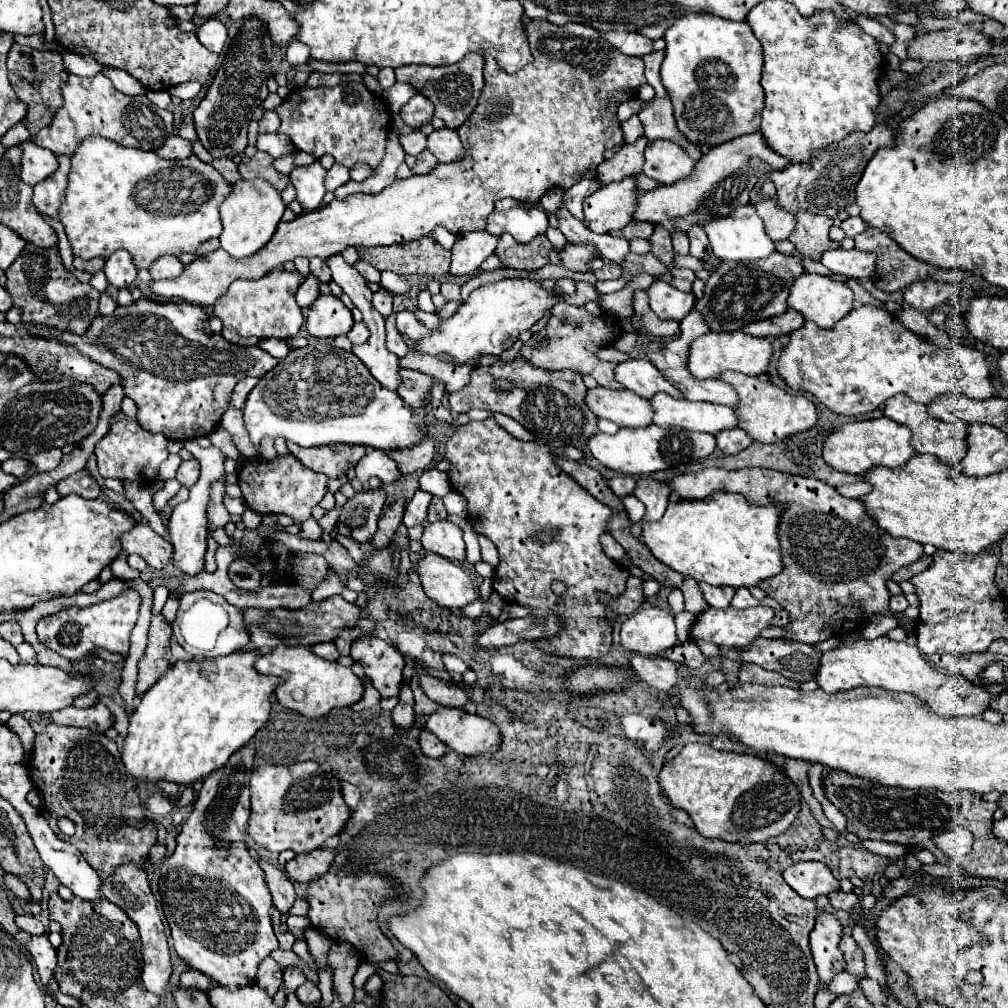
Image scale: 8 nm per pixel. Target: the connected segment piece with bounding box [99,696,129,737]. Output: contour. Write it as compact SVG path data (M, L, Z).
M102 696L99 702L107 706L111 713L115 715L114 728L120 735L125 737L127 735L129 725L129 716L126 714L125 710L107 696Z

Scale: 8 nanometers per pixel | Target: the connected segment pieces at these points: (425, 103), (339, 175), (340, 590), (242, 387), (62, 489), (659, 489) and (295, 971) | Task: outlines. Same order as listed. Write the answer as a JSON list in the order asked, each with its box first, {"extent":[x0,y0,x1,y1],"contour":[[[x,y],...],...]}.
[{"extent":[401,94,433,128],"contour":[[[415,94],[403,108],[401,108],[401,120],[411,126],[411,128],[419,128],[427,122],[431,122],[433,118],[433,104],[429,98]]]},{"extent":[325,164,349,192],"contour":[[[333,164],[333,168],[325,176],[325,188],[329,192],[335,192],[339,186],[347,184],[347,180],[349,180],[349,168],[345,168],[341,164]]]},{"extent":[311,566,358,603],"contour":[[[327,566],[327,574],[325,574],[323,582],[311,592],[311,596],[313,596],[313,600],[325,600],[325,598],[336,594],[341,594],[344,599],[351,603],[355,603],[358,597],[355,591],[343,586],[339,574],[331,566]]]},{"extent":[229,378,259,410],"contour":[[[245,378],[245,380],[241,380],[241,382],[235,386],[235,390],[231,392],[229,406],[231,406],[231,408],[237,408],[237,410],[241,410],[241,408],[245,406],[247,394],[251,392],[251,388],[253,388],[257,382],[259,382],[257,378]]]},{"extent":[57,470,101,498],"contour":[[[81,470],[73,476],[63,478],[57,484],[57,492],[59,496],[69,496],[69,494],[77,494],[81,498],[99,498],[101,496],[101,488],[95,482],[93,476],[89,476],[87,470]]]},{"extent":[631,478,669,536],"contour":[[[641,478],[637,482],[637,488],[635,488],[635,496],[647,506],[647,514],[641,522],[632,524],[631,530],[635,536],[641,534],[641,526],[645,520],[659,520],[667,508],[667,502],[669,502],[669,486],[665,482],[657,482],[653,478]]]},{"extent":[283,966,307,992],"contour":[[[291,966],[291,968],[287,968],[285,974],[283,974],[283,984],[285,984],[285,988],[287,988],[289,992],[295,992],[305,980],[307,980],[307,978],[305,978],[305,972],[303,972],[299,966]]]}]

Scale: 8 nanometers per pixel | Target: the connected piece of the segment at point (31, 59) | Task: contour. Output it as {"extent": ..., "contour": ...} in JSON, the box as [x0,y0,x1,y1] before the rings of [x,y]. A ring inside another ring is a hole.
{"extent":[7,44,69,134],"contour":[[[13,44],[9,58],[7,58],[7,68],[11,70],[11,78],[13,78],[13,86],[17,88],[17,94],[21,96],[19,100],[23,100],[27,104],[27,116],[23,118],[25,128],[31,134],[37,134],[41,128],[45,128],[51,120],[57,108],[61,108],[63,98],[61,98],[61,84],[67,80],[69,72],[63,66],[63,60],[57,52],[43,52],[43,50],[33,50],[21,44]]]}

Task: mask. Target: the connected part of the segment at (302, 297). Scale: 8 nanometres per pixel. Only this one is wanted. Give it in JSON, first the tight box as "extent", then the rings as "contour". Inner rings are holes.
{"extent":[295,276,319,308],"contour":[[[309,276],[297,290],[295,298],[297,298],[297,304],[299,308],[309,308],[309,304],[313,304],[313,300],[319,296],[319,282],[317,278]]]}

